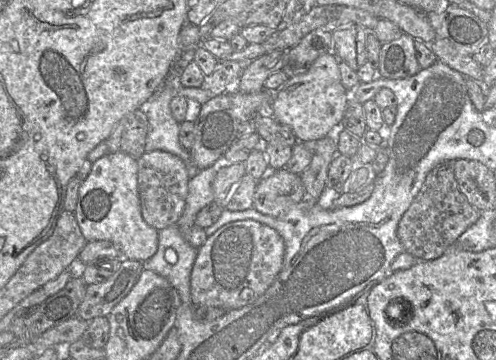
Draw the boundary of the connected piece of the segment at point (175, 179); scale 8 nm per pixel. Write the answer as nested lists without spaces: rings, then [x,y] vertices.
[[[167,151],[145,152],[138,159],[138,190],[144,220],[158,231],[174,225],[181,217],[188,195],[189,175],[183,160]]]

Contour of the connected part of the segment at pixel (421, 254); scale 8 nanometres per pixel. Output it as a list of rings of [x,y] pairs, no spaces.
[[[444,161],[429,172],[419,193],[399,221],[397,236],[404,252],[419,261],[434,260],[443,255],[480,217],[480,211],[459,190],[454,162]]]

